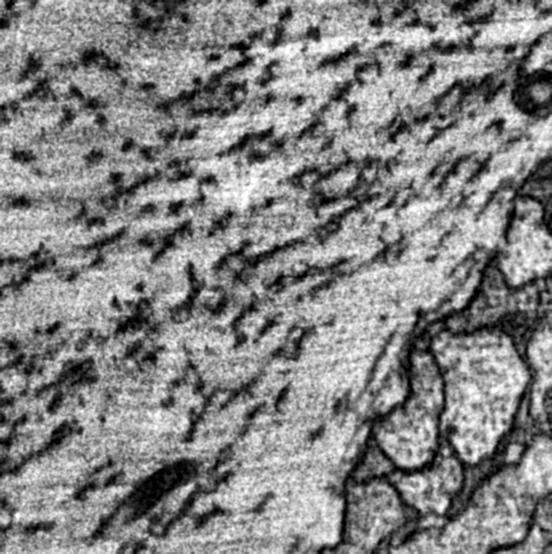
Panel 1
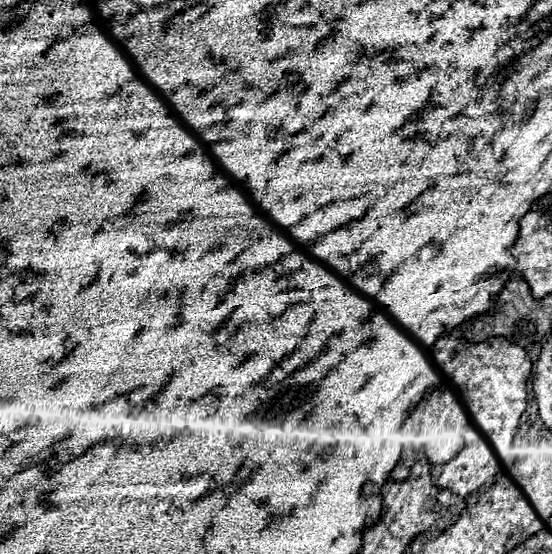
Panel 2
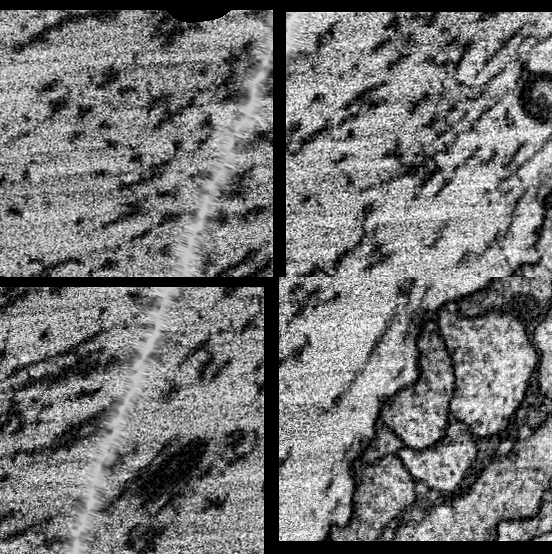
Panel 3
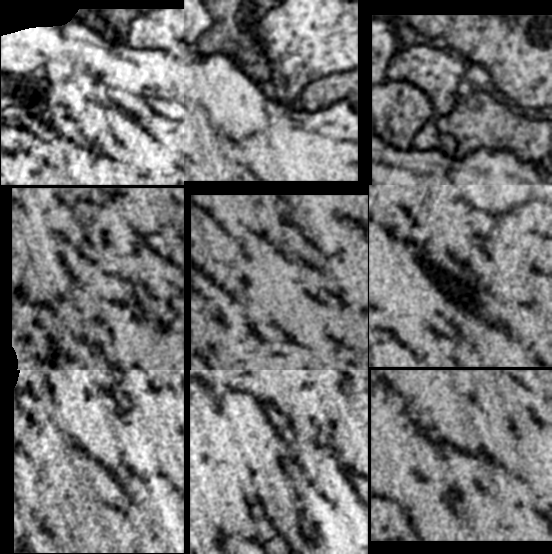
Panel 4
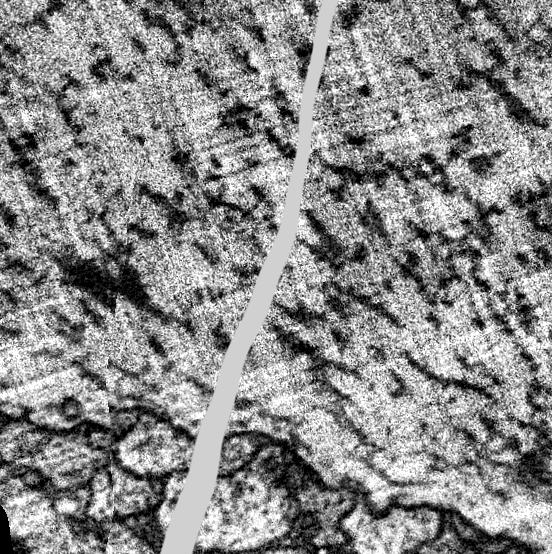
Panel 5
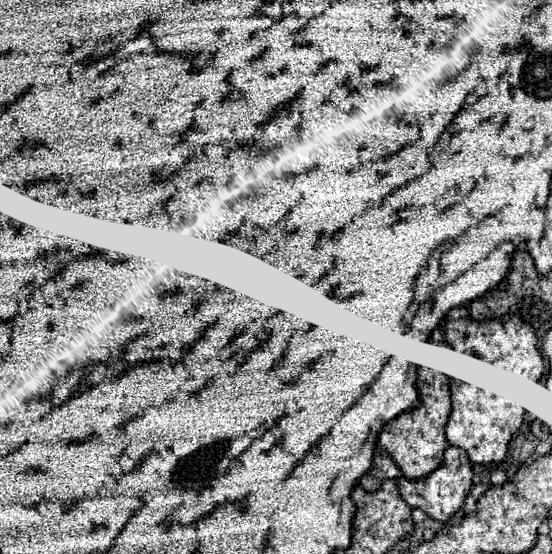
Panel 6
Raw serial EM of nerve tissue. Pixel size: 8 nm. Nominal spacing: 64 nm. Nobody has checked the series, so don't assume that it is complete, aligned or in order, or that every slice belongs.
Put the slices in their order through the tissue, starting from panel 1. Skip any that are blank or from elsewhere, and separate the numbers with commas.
1, 3, 6, 4, 5, 2

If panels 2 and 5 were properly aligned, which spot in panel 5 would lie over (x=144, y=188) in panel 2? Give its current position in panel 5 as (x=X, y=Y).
(x=322, y=121)

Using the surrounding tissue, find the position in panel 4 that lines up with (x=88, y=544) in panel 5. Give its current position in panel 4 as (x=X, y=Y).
(x=460, y=35)

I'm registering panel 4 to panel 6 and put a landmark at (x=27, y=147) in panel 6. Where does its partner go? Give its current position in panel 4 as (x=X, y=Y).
(x=232, y=550)

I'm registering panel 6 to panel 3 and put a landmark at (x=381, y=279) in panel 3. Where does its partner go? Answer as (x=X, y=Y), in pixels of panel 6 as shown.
(x=387, y=282)

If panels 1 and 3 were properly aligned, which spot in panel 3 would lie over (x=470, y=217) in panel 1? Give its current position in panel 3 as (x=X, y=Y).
(x=494, y=225)

